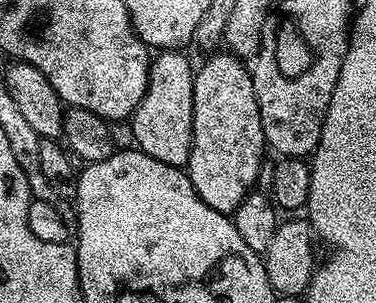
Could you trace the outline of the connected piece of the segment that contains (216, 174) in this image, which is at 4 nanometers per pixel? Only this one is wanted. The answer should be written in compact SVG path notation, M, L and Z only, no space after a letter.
M214 52L207 58L210 59L194 72L194 135L188 173L200 200L204 200L208 208L216 208L216 212L230 216L246 195L255 189L264 165L262 153L267 153L268 147L260 124L260 108L256 104L254 75L247 63L229 52Z

